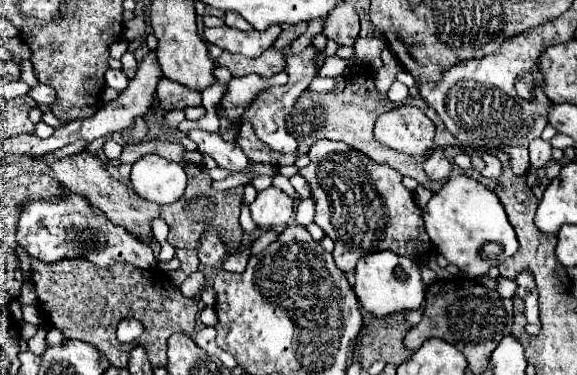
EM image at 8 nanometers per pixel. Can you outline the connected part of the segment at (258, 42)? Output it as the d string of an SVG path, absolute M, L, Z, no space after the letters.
M219 26L219 28L205 28L203 38L209 44L217 44L227 52L237 52L243 56L257 58L259 54L263 54L263 50L267 50L277 40L279 34L281 34L281 26L269 26L263 32L259 30L241 32L229 26Z

